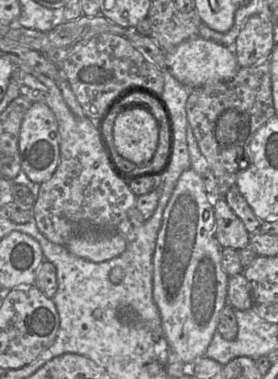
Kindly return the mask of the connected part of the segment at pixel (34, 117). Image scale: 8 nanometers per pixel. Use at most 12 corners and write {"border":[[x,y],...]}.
{"border":[[43,102],[23,116],[21,169],[48,180],[60,159],[56,118]]}

